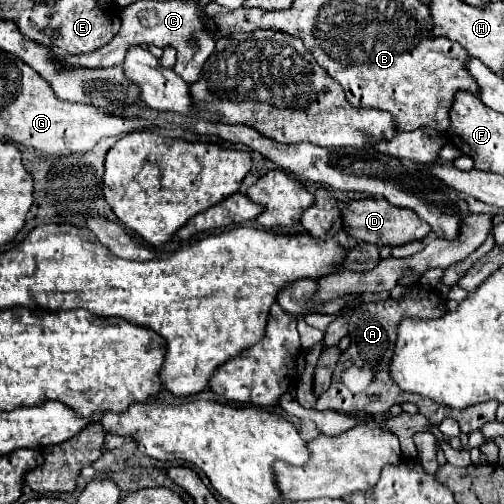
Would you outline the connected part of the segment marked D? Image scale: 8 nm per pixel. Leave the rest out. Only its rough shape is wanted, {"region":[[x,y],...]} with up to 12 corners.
{"region":[[352,199],[344,231],[364,243],[406,245],[430,227],[384,199]]}

